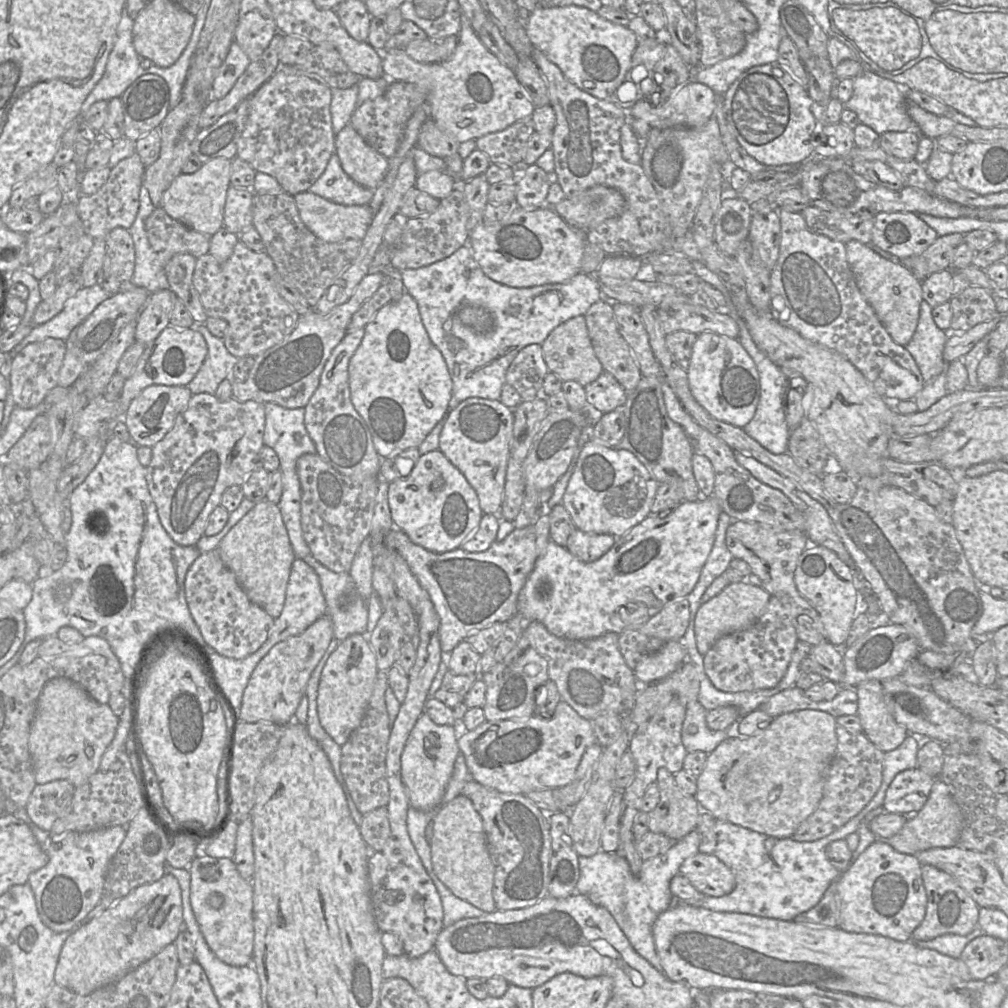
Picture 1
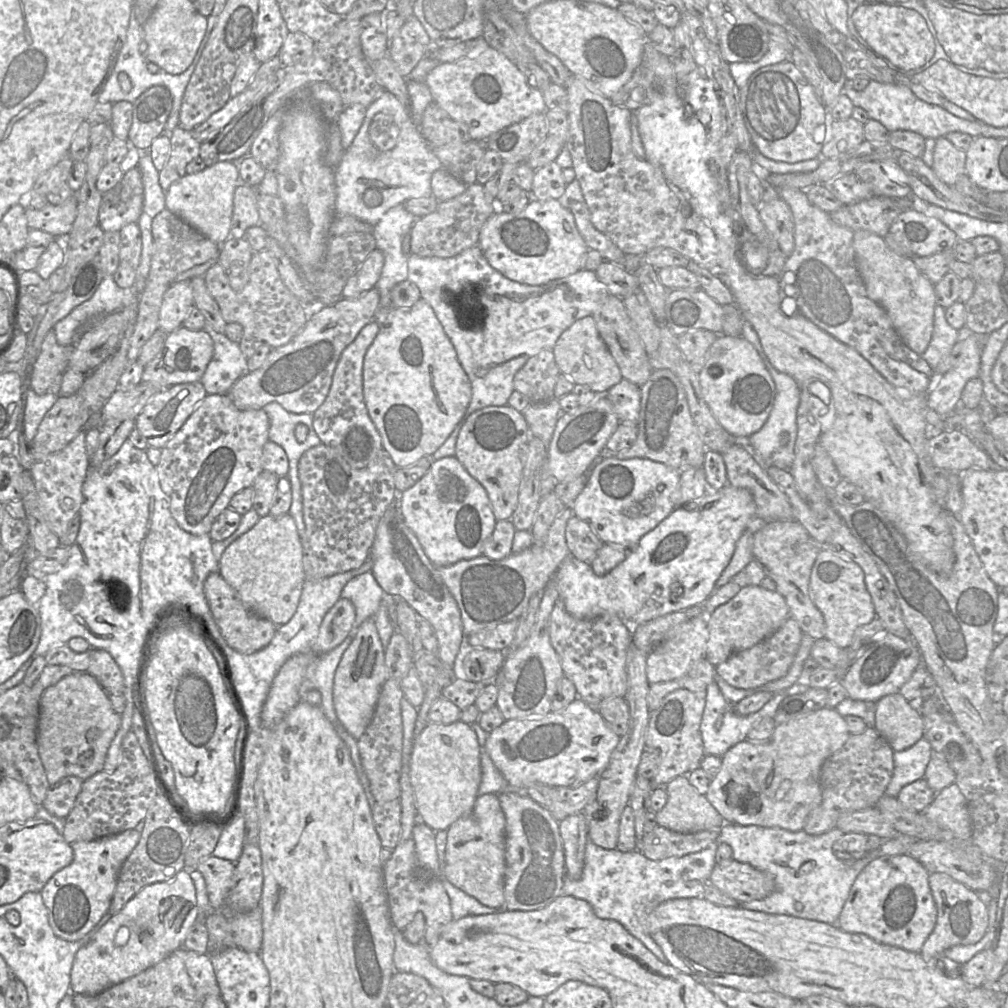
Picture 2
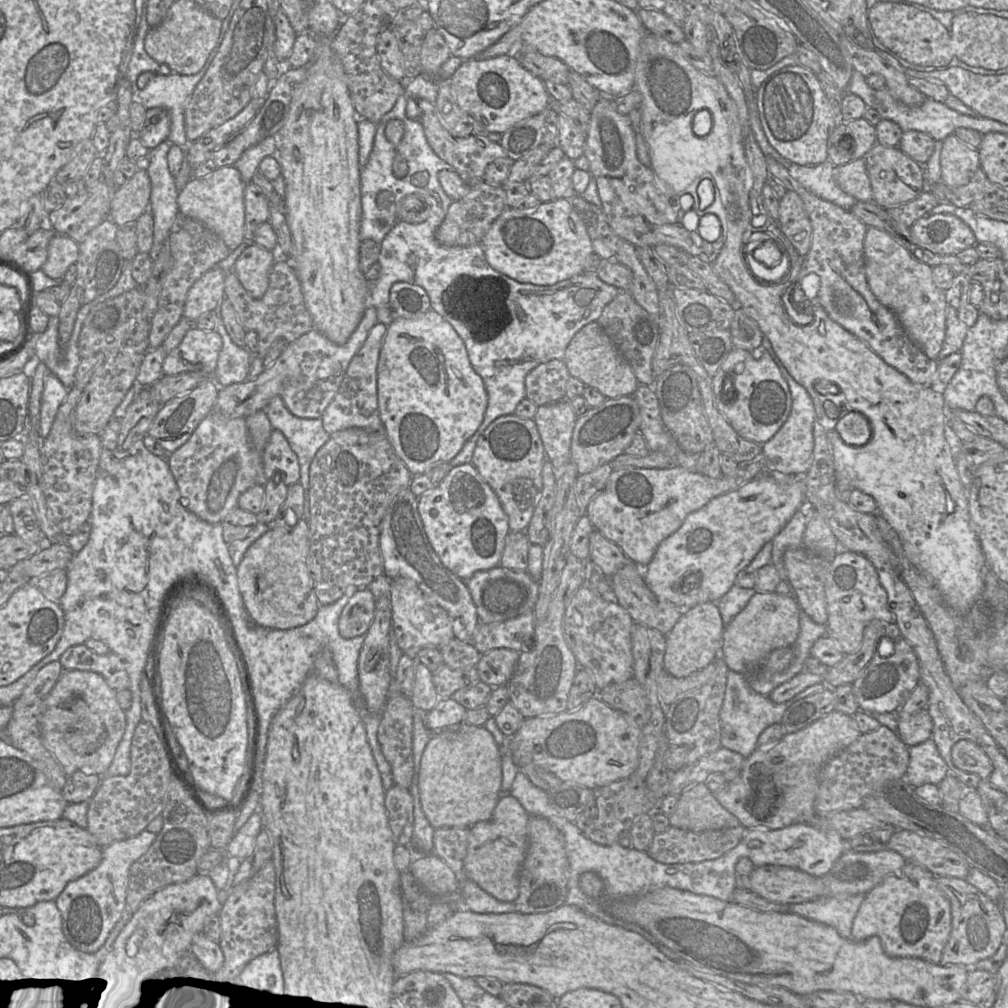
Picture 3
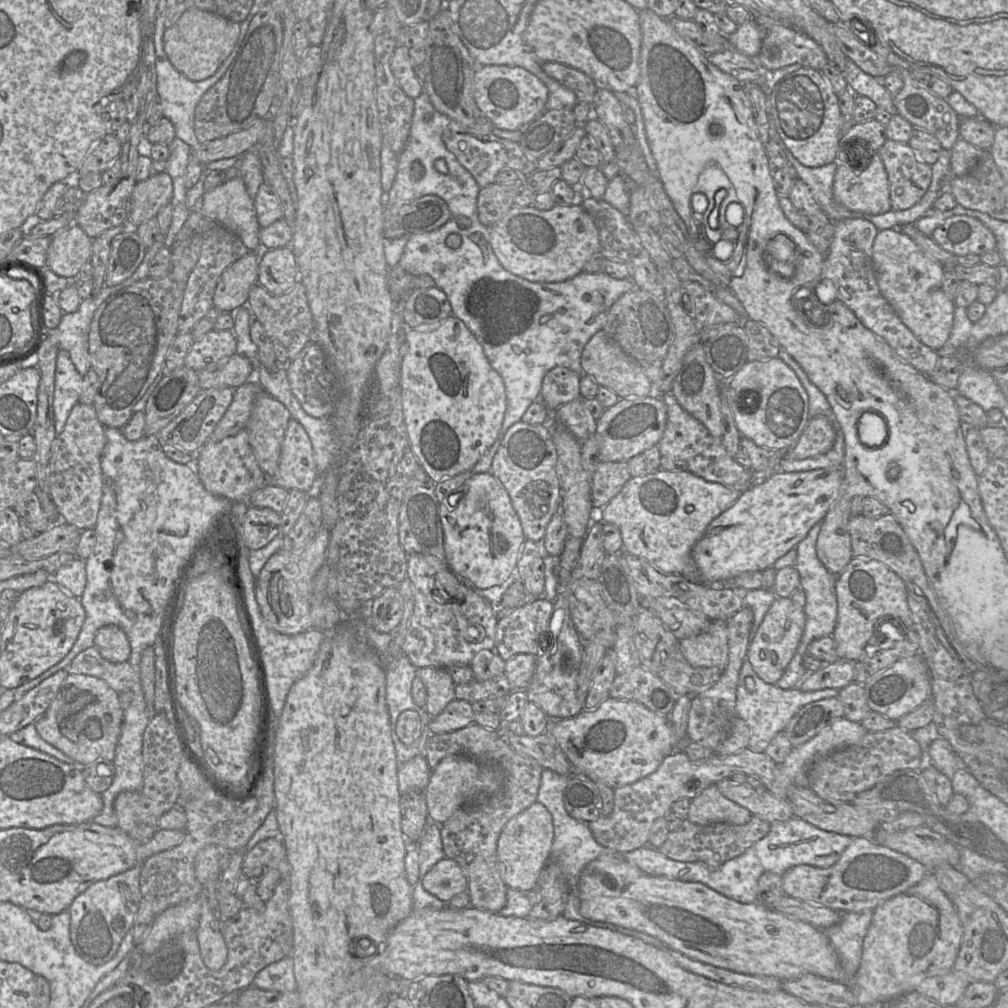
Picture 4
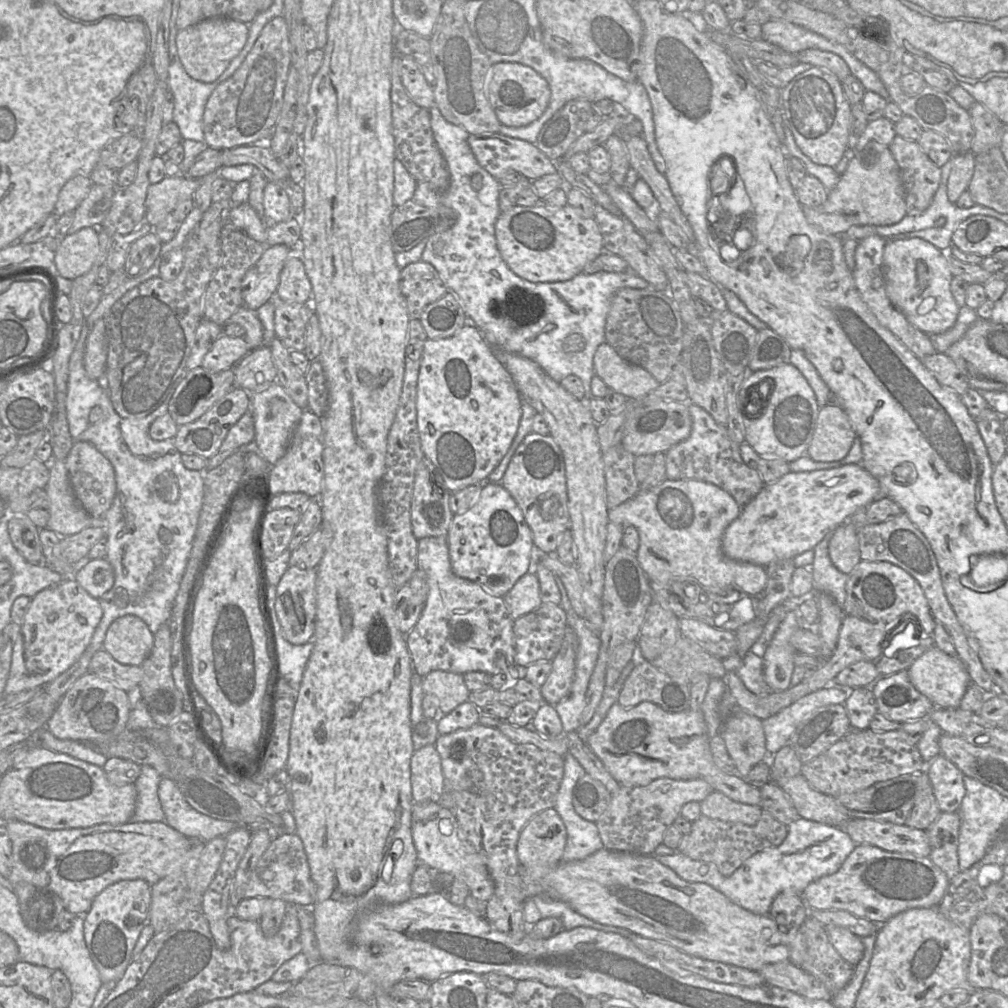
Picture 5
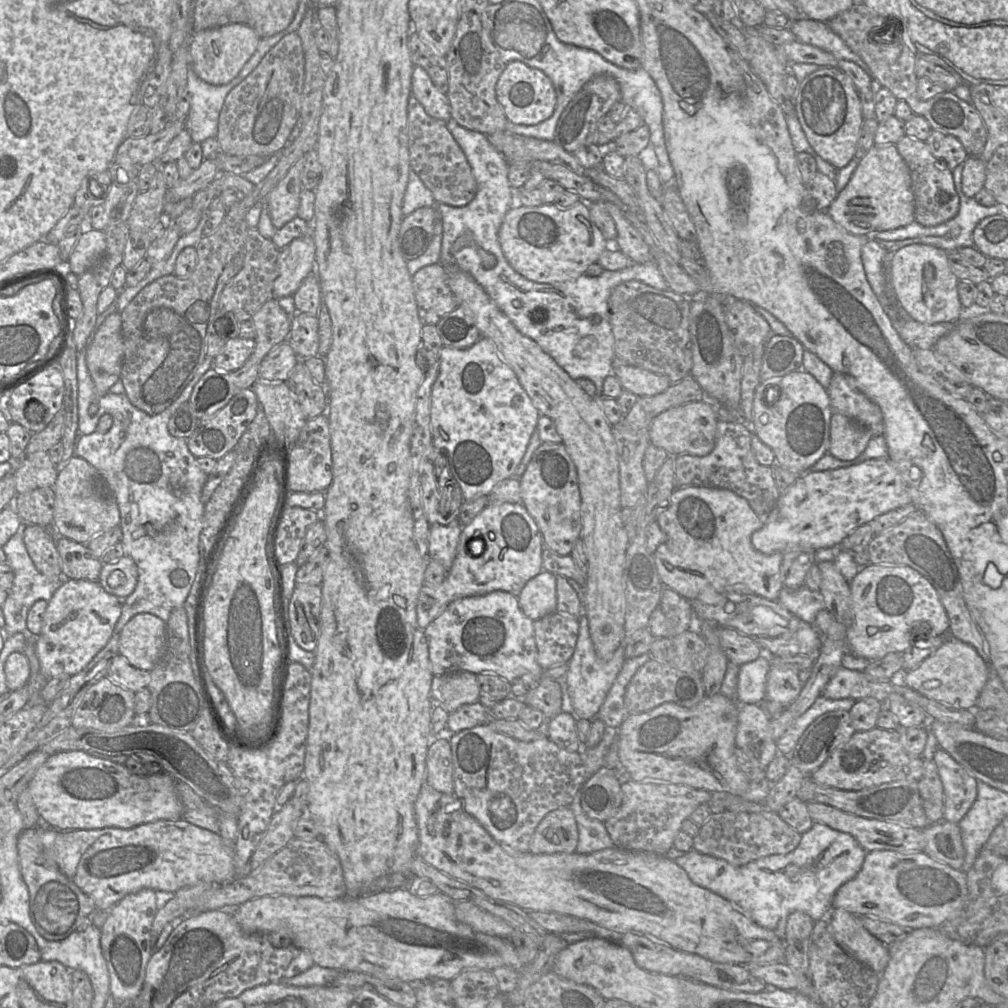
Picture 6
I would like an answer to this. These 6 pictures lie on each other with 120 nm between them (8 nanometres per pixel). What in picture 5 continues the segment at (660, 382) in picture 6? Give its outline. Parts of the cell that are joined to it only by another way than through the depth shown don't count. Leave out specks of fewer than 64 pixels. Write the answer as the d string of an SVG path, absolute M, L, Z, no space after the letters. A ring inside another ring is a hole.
M607 342L597 348L593 366L596 376L608 388L628 400L642 399L659 386L659 382L646 369L623 359Z

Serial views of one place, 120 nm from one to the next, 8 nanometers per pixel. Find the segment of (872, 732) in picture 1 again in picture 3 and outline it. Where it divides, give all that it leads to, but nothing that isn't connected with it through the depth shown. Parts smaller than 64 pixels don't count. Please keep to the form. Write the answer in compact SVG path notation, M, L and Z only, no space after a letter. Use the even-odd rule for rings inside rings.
M926 709L909 716L900 716L898 712L896 715L896 732L908 747L923 743L931 738L933 721Z

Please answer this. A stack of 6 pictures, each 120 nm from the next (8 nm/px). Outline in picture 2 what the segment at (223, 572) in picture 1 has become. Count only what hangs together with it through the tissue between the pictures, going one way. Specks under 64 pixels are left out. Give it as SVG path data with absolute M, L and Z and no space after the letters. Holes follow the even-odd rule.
M213 572L206 578L204 594L222 637L232 649L242 654L253 654L272 641L278 626L249 610L219 572Z

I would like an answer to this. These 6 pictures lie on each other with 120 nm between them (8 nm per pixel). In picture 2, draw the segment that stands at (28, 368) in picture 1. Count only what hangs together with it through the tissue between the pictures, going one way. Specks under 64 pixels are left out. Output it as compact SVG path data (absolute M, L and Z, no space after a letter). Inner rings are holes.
M52 330L47 333L30 373L30 388L37 395L49 393L56 377L68 368L72 351L73 344L62 346L57 342Z

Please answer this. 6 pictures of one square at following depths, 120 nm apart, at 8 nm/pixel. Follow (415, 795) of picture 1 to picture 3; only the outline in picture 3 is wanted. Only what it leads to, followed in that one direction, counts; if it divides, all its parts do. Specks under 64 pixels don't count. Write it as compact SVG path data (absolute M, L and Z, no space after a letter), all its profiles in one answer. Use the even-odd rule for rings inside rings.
M461 722L433 732L420 761L421 809L434 828L470 827L488 821L502 795L500 747L483 726Z

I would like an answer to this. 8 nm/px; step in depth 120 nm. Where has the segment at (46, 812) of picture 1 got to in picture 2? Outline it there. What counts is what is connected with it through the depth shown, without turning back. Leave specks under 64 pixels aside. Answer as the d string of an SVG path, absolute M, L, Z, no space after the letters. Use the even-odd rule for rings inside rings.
M67 776L50 785L41 807L53 816L65 818L72 810L83 782L79 777Z

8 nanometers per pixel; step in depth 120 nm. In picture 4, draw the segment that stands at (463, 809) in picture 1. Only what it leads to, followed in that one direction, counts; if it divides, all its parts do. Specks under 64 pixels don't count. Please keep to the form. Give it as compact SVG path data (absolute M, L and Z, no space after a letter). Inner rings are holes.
M535 802L510 819L504 826L497 844L501 877L509 889L534 890L542 869L551 857L554 841L553 819L547 808Z

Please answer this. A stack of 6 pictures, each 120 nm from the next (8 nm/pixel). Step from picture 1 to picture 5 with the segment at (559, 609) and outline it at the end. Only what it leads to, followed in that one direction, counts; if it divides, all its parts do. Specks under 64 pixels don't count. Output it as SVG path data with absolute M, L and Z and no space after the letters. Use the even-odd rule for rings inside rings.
M860 463L808 472L789 472L779 480L765 484L749 503L742 506L739 516L730 523L723 534L722 551L728 559L764 567L779 560L793 559L813 550L838 526L849 521L858 509L867 508L879 496L878 481Z

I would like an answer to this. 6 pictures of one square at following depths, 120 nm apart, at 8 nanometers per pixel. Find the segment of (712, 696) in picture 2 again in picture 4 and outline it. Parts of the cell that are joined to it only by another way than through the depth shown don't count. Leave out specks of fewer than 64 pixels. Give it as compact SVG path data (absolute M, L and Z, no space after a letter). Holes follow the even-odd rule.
M745 660L739 673L736 699L736 717L742 719L750 729L748 748L752 752L762 753L771 740L784 731L794 715L805 705L838 697L840 689L825 688L821 690L803 692L797 686L788 690L764 682L753 670L749 661Z

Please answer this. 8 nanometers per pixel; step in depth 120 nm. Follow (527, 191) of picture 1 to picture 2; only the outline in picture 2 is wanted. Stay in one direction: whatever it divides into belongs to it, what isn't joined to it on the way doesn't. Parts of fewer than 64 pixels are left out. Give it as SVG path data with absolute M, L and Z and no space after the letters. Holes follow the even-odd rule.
M551 162L535 170L530 194L539 201L549 199L562 201L566 185L563 169L555 162Z

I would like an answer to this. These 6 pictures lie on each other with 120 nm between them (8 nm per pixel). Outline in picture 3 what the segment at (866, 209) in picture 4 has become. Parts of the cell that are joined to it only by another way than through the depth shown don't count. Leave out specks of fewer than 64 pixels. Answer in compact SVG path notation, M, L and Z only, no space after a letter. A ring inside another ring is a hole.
M860 158L837 166L835 179L839 187L856 201L872 201L872 190L866 164L862 168Z

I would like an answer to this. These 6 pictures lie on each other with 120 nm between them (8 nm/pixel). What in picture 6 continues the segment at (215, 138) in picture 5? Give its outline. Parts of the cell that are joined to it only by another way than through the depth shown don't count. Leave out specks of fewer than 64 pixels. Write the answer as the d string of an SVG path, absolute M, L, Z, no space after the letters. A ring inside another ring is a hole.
M297 32L286 34L263 57L258 66L226 96L219 114L216 139L220 152L228 155L271 157L279 154L288 144L288 139L300 115L305 77L304 53Z

